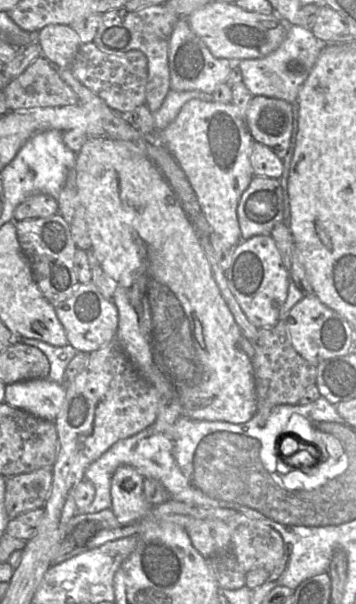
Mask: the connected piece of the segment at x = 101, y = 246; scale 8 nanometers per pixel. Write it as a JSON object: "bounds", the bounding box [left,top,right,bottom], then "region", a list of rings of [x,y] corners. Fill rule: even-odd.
{"bounds":[73,136,257,424],"region":[[[106,136],[87,138],[76,153],[73,168],[78,196],[86,210],[88,235],[91,240],[90,251],[98,260],[103,272],[116,282],[116,289],[111,298],[118,310],[118,328],[115,339],[129,359],[139,373],[156,388],[162,399],[177,399],[179,401],[182,417],[211,422],[224,421],[233,424],[242,424],[252,419],[257,413],[252,359],[240,347],[242,338],[240,328],[220,293],[194,227],[159,169],[138,146]]]}

